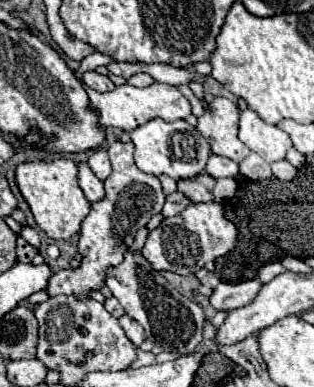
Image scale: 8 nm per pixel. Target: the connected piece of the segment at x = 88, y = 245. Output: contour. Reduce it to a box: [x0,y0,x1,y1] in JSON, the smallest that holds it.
[46,141,164,301]

